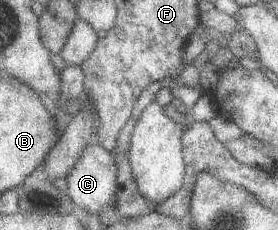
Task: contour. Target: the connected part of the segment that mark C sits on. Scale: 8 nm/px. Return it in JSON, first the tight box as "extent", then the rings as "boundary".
{"extent":[64,141,116,213],"boundary":[[[95,141],[87,144],[77,157],[73,167],[64,177],[66,183],[65,193],[74,203],[74,209],[78,208],[87,211],[87,213],[96,213],[101,207],[109,207],[114,210],[114,177],[116,176],[116,165],[114,164],[113,153],[103,149]]]}

